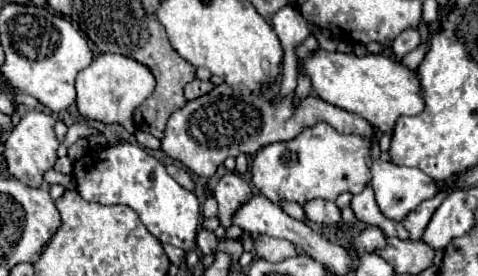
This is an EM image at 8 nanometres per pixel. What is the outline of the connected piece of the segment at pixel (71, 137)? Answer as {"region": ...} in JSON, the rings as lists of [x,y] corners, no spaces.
{"region":[[[75,123],[68,127],[68,132],[62,142],[60,142],[60,146],[57,151],[58,157],[64,157],[68,154],[68,149],[70,146],[75,143],[80,138],[88,138],[92,135],[99,134],[99,131],[88,127],[84,124]]]}

